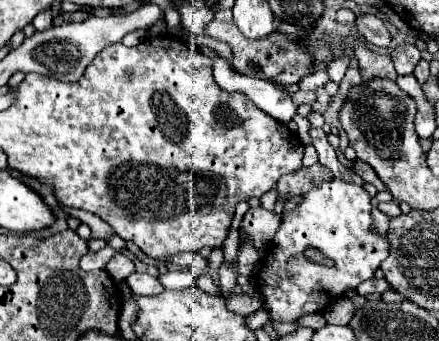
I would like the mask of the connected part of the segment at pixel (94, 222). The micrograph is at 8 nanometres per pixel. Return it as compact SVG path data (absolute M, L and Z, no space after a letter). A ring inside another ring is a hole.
M61 206L61 208L63 208L63 210L65 210L65 212L72 217L76 217L81 222L88 224L92 229L92 238L107 240L107 238L114 233L114 230L111 228L111 226L90 212L86 212L84 210L75 211L73 208L67 208L65 206Z

